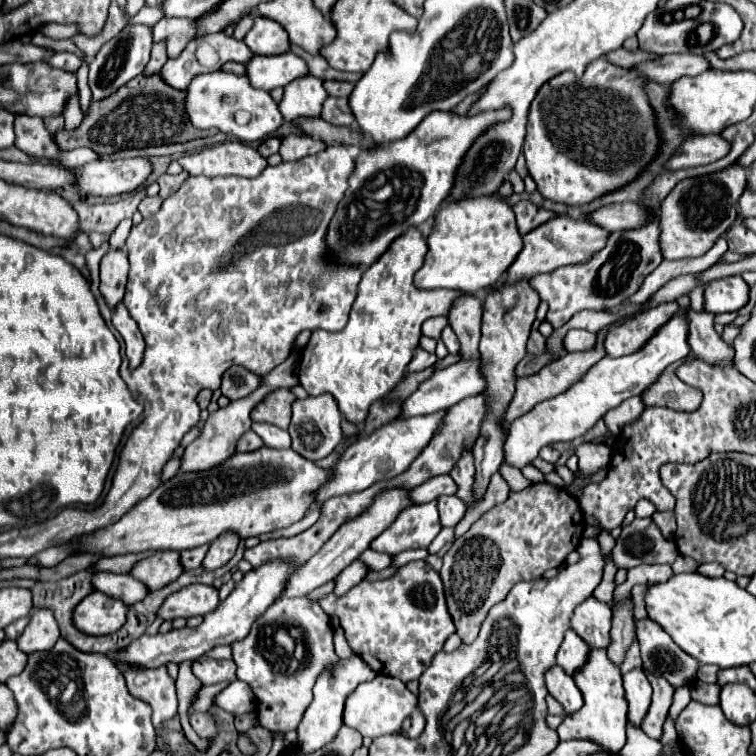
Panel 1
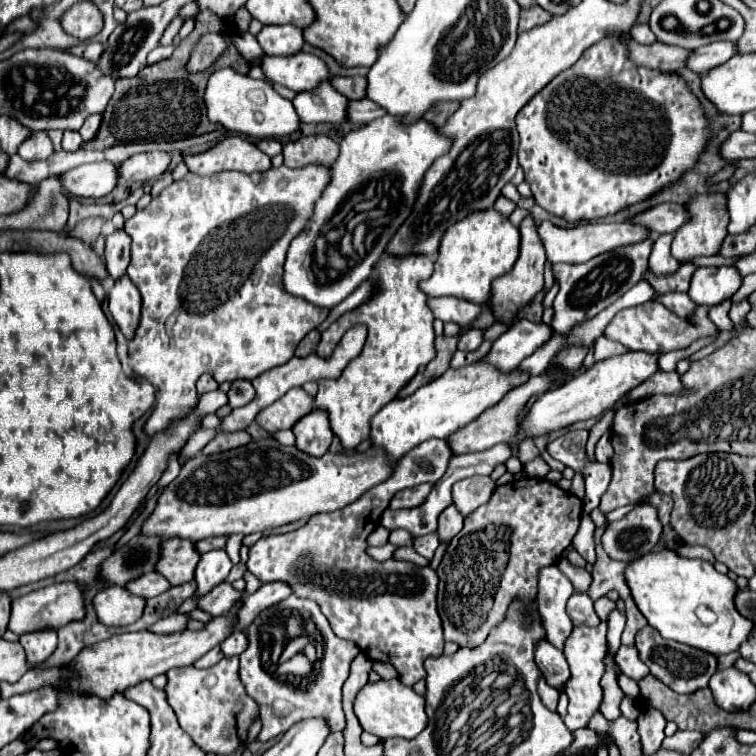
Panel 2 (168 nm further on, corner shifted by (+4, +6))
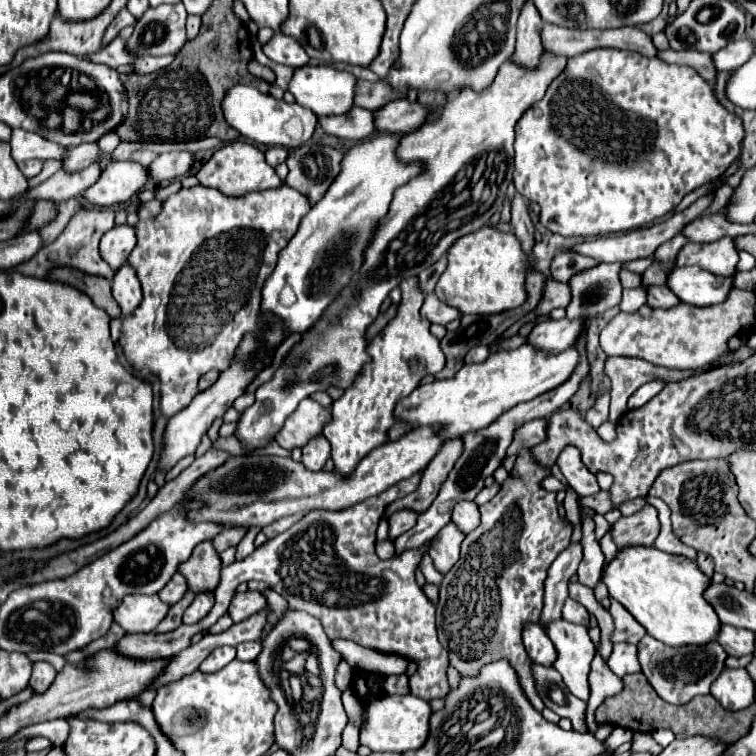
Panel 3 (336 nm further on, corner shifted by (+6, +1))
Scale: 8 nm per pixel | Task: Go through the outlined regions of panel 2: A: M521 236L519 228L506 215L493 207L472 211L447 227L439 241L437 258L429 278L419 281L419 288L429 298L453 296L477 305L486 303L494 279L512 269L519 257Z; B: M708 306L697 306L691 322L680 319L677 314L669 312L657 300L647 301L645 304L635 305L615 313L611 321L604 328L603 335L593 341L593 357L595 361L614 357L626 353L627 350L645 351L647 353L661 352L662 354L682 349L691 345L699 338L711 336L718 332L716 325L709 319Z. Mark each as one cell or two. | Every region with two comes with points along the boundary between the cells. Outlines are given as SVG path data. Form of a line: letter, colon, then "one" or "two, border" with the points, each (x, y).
A: one
B: two, border (603, 333), (607, 338), (616, 340), (626, 350)

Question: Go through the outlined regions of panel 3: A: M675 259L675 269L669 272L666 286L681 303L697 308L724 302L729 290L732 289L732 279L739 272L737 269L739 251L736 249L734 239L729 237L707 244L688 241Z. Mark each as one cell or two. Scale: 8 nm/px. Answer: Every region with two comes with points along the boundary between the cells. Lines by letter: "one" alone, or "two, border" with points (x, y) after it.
A: two, border (675, 266), (698, 266), (731, 280)

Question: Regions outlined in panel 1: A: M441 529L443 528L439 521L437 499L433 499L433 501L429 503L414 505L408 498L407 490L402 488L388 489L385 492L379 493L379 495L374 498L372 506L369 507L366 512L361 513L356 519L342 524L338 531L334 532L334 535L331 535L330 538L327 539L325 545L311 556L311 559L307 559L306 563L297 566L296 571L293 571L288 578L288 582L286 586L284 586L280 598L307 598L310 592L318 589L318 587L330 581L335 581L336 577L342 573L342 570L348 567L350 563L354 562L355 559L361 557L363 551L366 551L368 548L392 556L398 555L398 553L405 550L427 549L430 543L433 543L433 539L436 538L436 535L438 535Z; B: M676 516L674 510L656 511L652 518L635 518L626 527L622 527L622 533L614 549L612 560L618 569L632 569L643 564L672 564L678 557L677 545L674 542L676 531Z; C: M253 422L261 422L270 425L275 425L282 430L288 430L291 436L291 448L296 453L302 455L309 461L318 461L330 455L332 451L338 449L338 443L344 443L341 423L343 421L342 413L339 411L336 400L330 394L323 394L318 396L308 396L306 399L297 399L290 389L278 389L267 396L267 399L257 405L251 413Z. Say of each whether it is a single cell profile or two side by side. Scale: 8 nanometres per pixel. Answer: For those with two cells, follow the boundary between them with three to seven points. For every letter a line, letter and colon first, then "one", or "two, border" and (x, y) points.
A: two, border (412, 504), (406, 506), (370, 542), (369, 547)
B: two, border (652, 518), (658, 530), (666, 538), (673, 540)
C: two, border (297, 401), (291, 406), (288, 429)

